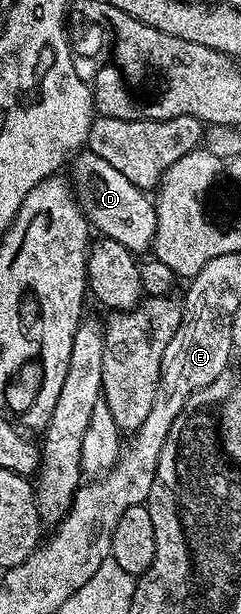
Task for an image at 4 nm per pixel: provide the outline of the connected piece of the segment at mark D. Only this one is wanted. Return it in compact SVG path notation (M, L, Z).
M82 150L72 157L71 169L73 168L73 180L71 176L71 184L75 189L76 199L79 201L81 209L84 210L85 216L89 219L90 225L94 229L97 228L102 237L106 240L114 240L119 242L119 246L127 246L127 250L134 254L142 254L141 252L149 252L153 247L153 239L157 233L157 206L152 199L149 200L142 189L136 188L131 182L127 182L127 178L123 178L123 174L119 174L119 170L115 170L115 166L111 166L111 162L103 162L103 158L99 158L99 154L88 150Z

